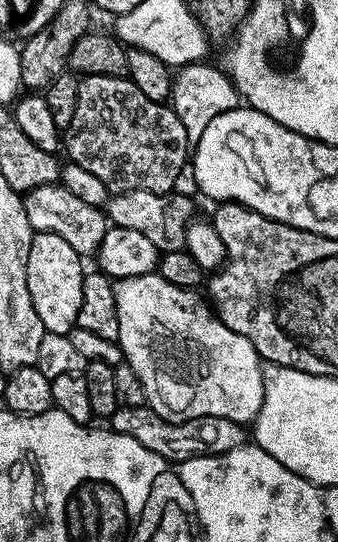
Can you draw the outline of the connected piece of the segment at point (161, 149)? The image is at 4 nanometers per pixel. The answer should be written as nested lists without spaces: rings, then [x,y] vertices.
[[[88,75],[79,82],[76,113],[72,125],[64,129],[64,151],[70,154],[69,162],[100,177],[107,192],[173,192],[180,169],[188,165],[191,147],[174,108],[148,101],[129,77]]]

